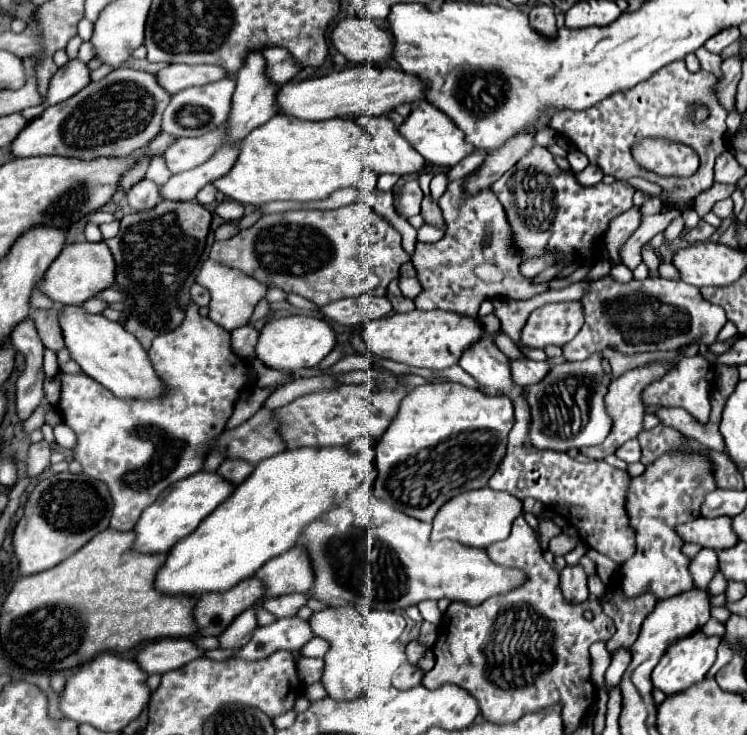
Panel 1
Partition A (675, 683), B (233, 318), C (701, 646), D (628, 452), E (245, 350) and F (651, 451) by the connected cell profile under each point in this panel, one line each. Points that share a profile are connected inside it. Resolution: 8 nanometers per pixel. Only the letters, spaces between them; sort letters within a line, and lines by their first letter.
A C
B
D
E
F

